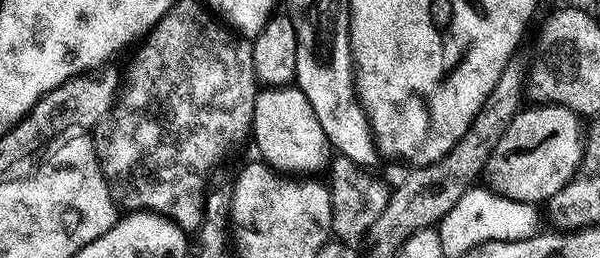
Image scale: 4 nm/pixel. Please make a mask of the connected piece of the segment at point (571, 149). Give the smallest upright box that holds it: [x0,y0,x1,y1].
[483,105,584,205]

